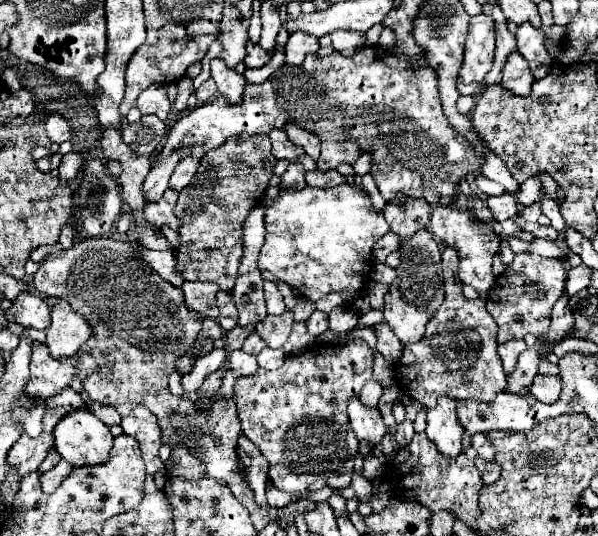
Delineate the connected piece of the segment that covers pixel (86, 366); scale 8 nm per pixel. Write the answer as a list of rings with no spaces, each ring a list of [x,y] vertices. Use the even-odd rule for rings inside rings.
[[[35,349],[31,359],[31,379],[25,387],[25,393],[39,399],[49,399],[61,389],[69,387],[73,379],[87,379],[89,375],[99,373],[99,365],[89,353],[77,353],[69,359],[57,361],[45,349]]]

